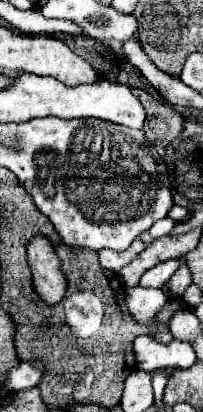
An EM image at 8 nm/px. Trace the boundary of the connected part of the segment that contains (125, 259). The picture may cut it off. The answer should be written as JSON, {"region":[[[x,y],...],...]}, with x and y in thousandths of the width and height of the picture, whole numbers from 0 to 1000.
{"region":[[[680,575],[670,585],[650,585],[650,595],[621,604],[621,609],[552,609],[552,604],[493,604],[483,609],[483,629],[493,629],[493,643],[522,648],[522,653],[552,653],[552,658],[591,658],[611,643],[631,643],[680,614],[709,609],[709,590],[700,580]]]}

